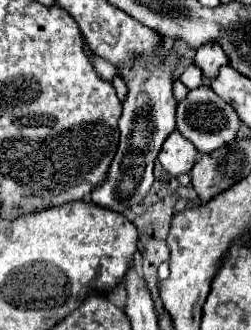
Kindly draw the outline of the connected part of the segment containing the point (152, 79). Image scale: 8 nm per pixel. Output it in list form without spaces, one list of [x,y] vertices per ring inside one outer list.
[[[163,39],[163,45],[159,47],[161,49],[155,55],[135,59],[133,67],[125,67],[119,71],[119,75],[127,81],[129,87],[129,97],[123,103],[123,115],[119,119],[119,131],[121,131],[119,149],[113,157],[105,181],[101,181],[101,185],[97,185],[91,191],[91,203],[117,213],[125,213],[145,199],[155,181],[153,165],[159,155],[159,149],[167,139],[167,135],[175,129],[177,101],[173,97],[171,73],[177,65],[177,57],[171,51],[171,41]]]

